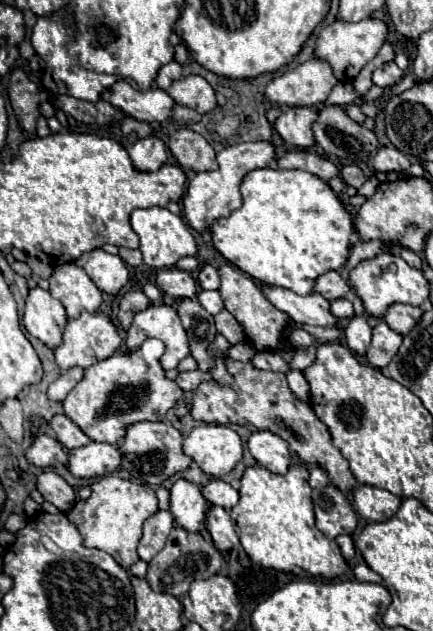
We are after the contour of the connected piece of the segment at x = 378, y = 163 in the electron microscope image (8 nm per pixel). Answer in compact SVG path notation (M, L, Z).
M386 146L378 150L378 154L372 160L372 166L376 172L404 172L408 170L410 160L394 146Z

